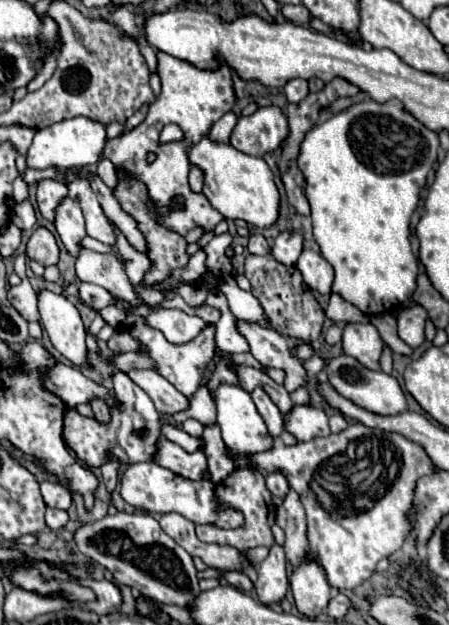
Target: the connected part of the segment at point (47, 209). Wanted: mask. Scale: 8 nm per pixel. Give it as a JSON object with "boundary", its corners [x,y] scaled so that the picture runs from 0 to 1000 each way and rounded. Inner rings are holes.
{"boundary":[[[91,288],[82,298],[82,330],[100,352],[122,355],[131,326],[149,317],[149,298],[127,288]]]}

